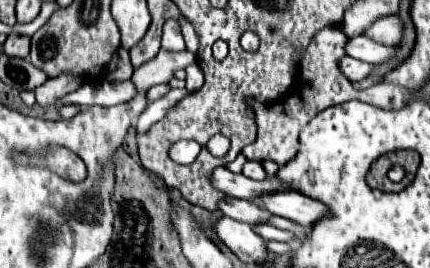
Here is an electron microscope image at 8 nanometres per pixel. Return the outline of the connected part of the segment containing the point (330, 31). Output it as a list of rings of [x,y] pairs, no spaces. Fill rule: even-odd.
[[[337,27],[319,29],[299,59],[299,67],[297,67],[299,73],[297,73],[297,81],[293,85],[293,89],[297,89],[297,91],[289,91],[285,97],[281,97],[275,103],[263,103],[253,97],[249,97],[245,101],[247,107],[253,111],[255,123],[257,123],[255,143],[251,143],[243,149],[243,155],[249,161],[271,159],[279,165],[291,161],[299,149],[301,127],[307,121],[311,121],[313,115],[317,115],[319,111],[323,111],[331,105],[339,105],[339,103],[357,99],[357,101],[365,101],[365,103],[377,105],[377,107],[403,107],[403,91],[399,91],[399,87],[375,85],[365,91],[359,91],[351,85],[351,81],[339,71],[339,59],[345,55],[345,51],[343,51],[345,41],[347,41],[347,37]]]

